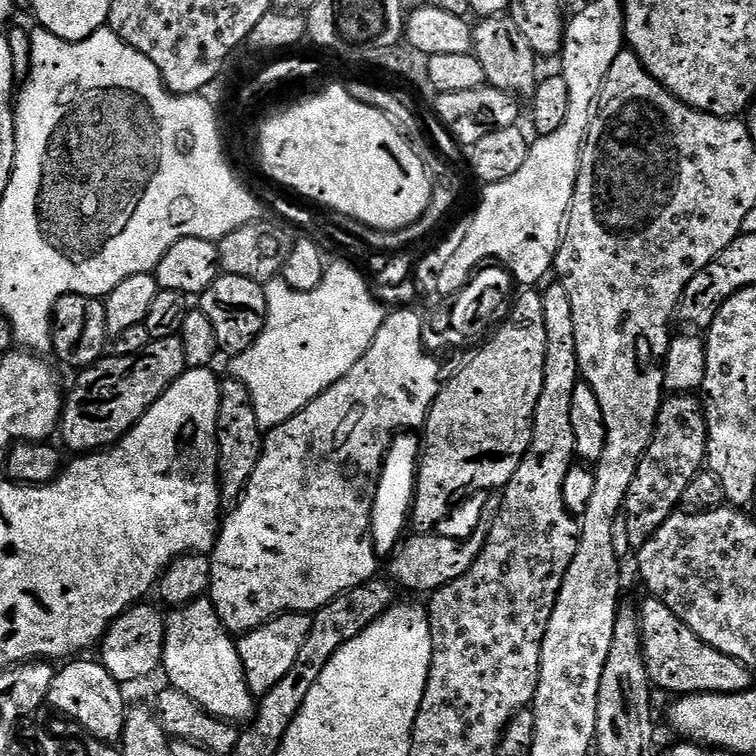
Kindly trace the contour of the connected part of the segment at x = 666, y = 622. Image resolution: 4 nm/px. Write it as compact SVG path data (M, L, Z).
M648 598L645 601L645 604L639 605L638 608L640 633L644 639L648 677L652 679L657 689L665 688L668 692L676 692L675 694L699 694L701 692L747 692L753 687L753 669L704 644L702 638L698 638L698 634L694 634L694 630L690 630L690 626L686 626L686 622L682 622L682 618L678 618L678 614L674 614L674 610L670 610L670 606L666 606L661 600Z

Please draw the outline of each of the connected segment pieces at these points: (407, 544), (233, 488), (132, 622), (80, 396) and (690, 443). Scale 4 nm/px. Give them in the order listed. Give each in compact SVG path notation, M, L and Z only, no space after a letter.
M486 514L481 518L480 525L473 530L469 540L455 540L452 536L436 536L440 534L412 534L408 541L405 539L396 548L391 557L393 576L391 579L401 589L409 588L412 592L425 592L425 594L436 592L442 586L462 578L462 574L466 574L466 570L474 566L491 529L492 516Z
M231 378L225 379L220 386L220 405L218 406L218 422L216 423L216 450L220 462L220 506L231 510L240 503L240 498L248 488L250 478L258 466L260 452L264 449L264 436L258 426L258 414L254 414L254 406L250 398L250 390L242 386L242 382Z
M148 602L128 608L110 625L98 645L100 663L122 686L129 686L128 684L134 683L135 680L144 680L151 672L161 671L164 662L166 616L163 611L159 612L159 607L156 608L151 608Z
M180 335L154 340L138 354L118 356L105 355L96 361L90 368L83 369L76 380L76 389L67 393L64 410L58 425L58 436L64 439L63 447L69 448L72 454L87 454L99 452L105 448L111 448L117 444L129 430L162 398L165 390L182 375L188 368L186 362L186 350L182 350L182 338Z
M692 394L669 395L661 403L650 446L634 474L634 482L630 482L630 490L626 490L623 513L632 550L644 545L658 526L678 511L686 486L690 486L694 474L705 471L707 458L708 423L703 403Z

